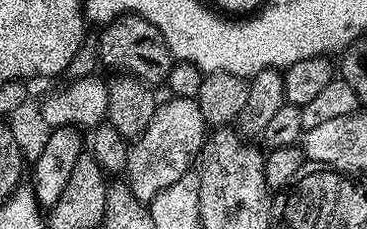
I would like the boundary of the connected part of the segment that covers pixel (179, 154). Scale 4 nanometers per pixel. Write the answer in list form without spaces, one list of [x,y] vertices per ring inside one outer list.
[[[173,97],[168,99],[169,101],[164,103],[164,101],[157,107],[157,110],[148,126],[144,131],[142,132],[139,137],[137,137],[127,149],[127,156],[126,156],[126,177],[128,176],[128,186],[130,190],[132,191],[133,195],[137,197],[137,199],[146,204],[149,203],[151,199],[153,199],[156,195],[160,193],[164,188],[168,188],[168,185],[174,184],[177,182],[177,180],[180,180],[181,176],[184,176],[188,174],[193,169],[193,162],[195,165],[195,162],[199,159],[199,156],[201,155],[202,147],[204,147],[206,143],[206,137],[208,134],[208,127],[206,125],[205,120],[203,120],[203,114],[200,112],[199,104],[197,99],[193,98],[177,98]]]

